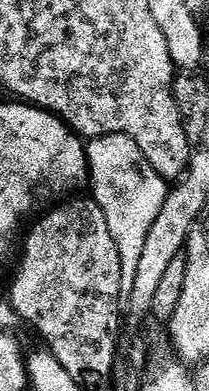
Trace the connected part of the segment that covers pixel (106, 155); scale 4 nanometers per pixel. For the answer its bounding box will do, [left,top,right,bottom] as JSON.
[86,133,168,295]

